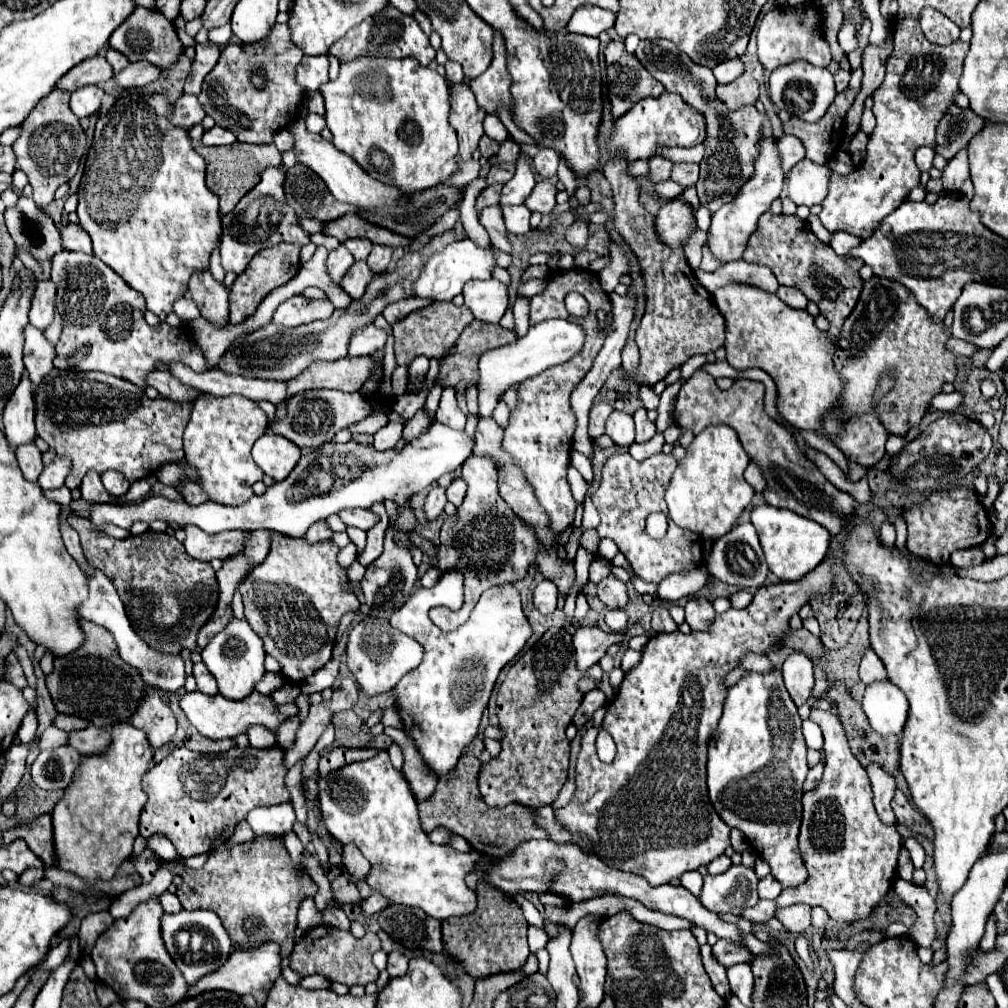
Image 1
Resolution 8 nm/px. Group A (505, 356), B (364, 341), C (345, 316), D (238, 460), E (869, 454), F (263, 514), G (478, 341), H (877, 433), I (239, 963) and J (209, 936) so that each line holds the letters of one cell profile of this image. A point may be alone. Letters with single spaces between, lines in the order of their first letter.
A
B
C
D
E H
F
G
I
J

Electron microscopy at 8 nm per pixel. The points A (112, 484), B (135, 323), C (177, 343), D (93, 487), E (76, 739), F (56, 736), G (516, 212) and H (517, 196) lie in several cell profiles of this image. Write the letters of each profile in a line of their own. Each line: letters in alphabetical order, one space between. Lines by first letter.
A
B C
D
E
F
G
H

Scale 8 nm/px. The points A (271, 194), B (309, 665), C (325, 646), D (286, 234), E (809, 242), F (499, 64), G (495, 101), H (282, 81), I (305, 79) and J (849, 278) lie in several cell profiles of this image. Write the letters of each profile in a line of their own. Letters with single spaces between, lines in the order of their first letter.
A D
B C
E J
F G
H
I

